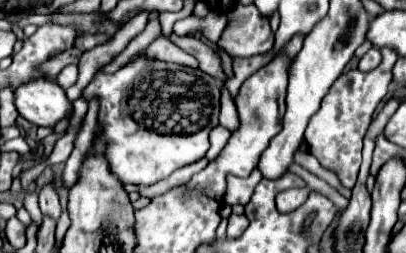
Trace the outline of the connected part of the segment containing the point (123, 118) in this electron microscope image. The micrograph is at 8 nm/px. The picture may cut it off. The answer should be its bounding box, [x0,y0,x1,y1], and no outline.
[81,54,219,186]

